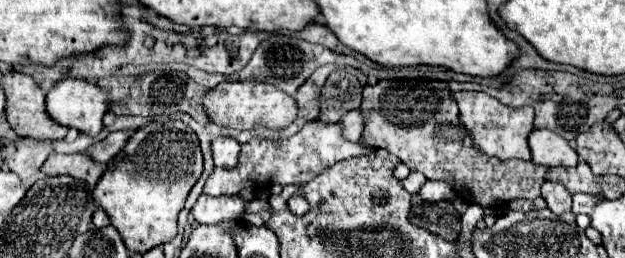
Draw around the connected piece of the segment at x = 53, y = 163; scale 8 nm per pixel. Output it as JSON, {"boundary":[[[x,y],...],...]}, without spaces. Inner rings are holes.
{"boundary":[[[53,154],[45,160],[41,172],[47,176],[61,176],[69,174],[73,178],[85,180],[91,188],[99,182],[107,164],[99,164],[89,154]]]}

